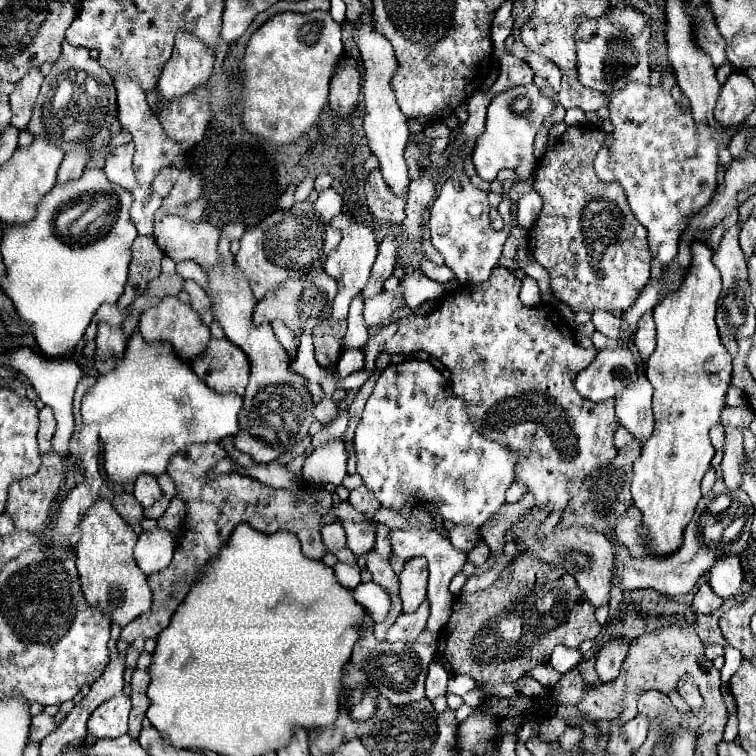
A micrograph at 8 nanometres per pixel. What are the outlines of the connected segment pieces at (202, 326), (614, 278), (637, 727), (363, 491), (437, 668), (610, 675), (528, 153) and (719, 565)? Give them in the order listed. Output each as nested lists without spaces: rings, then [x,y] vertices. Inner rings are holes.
[[[164,297],[156,307],[146,309],[140,315],[140,335],[144,337],[144,341],[148,343],[156,343],[156,341],[168,341],[176,355],[184,361],[192,361],[194,357],[198,357],[204,349],[206,343],[210,341],[210,329],[208,325],[200,319],[200,315],[186,303],[178,301],[178,297]]]
[[[568,127],[566,133],[544,153],[536,171],[534,189],[544,205],[530,229],[530,253],[548,271],[550,289],[574,313],[578,311],[626,311],[632,307],[644,285],[650,281],[650,261],[646,229],[634,219],[624,191],[618,183],[604,183],[594,173],[594,157],[604,145],[606,133],[596,127]]]
[[[638,715],[636,719],[632,719],[632,721],[628,721],[628,723],[624,725],[624,731],[626,731],[626,737],[628,737],[628,741],[632,743],[632,747],[634,747],[634,749],[638,749],[638,747],[642,745],[642,741],[646,739],[646,731],[648,731],[648,717]]]
[[[364,485],[356,487],[354,491],[350,491],[348,501],[360,513],[370,513],[370,511],[376,511],[380,507],[380,503],[376,503],[376,497],[372,495],[372,491],[368,491]]]
[[[432,661],[430,669],[428,669],[428,677],[426,677],[426,697],[432,701],[432,699],[444,695],[448,679],[450,679],[450,673],[442,667],[442,663]]]
[[[612,641],[598,653],[596,673],[602,683],[610,683],[620,673],[620,665],[628,653],[628,641]]]
[[[534,85],[514,87],[496,95],[488,107],[486,129],[478,137],[474,153],[472,153],[472,161],[474,161],[478,177],[484,181],[494,181],[502,169],[518,171],[522,179],[530,177],[536,165],[536,159],[532,155],[534,137],[540,125],[550,117],[554,105],[556,101],[550,97],[544,97]]]
[[[726,555],[726,557],[718,559],[708,571],[710,587],[724,601],[736,595],[742,581],[744,581],[742,567],[740,567],[740,559],[736,555]]]

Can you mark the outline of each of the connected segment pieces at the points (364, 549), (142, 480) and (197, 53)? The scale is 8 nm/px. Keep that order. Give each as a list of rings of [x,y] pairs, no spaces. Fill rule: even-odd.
[[[342,521],[344,531],[348,535],[348,549],[360,557],[374,549],[374,529],[366,523],[354,523],[354,521]]]
[[[140,475],[136,479],[136,485],[134,485],[134,495],[136,499],[140,501],[140,505],[146,509],[146,507],[152,507],[160,497],[162,497],[162,491],[156,483],[156,477],[152,475]]]
[[[188,31],[176,35],[174,53],[162,69],[158,79],[158,95],[166,99],[176,99],[192,89],[204,85],[212,75],[216,53],[210,47],[204,47]]]

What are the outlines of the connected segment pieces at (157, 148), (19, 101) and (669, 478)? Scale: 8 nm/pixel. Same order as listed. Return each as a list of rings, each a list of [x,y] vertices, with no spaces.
[[[116,75],[114,77],[114,87],[118,93],[118,119],[122,123],[122,127],[126,127],[132,133],[134,145],[136,145],[136,153],[134,153],[134,171],[140,183],[148,185],[154,181],[154,175],[158,169],[172,165],[174,157],[180,153],[178,143],[168,139],[156,113],[148,107],[146,103],[146,93],[140,87],[138,79],[132,79],[130,75]]]
[[[38,69],[28,71],[18,83],[16,89],[10,93],[10,109],[12,109],[12,125],[16,129],[26,129],[30,115],[32,115],[32,105],[36,101],[40,83],[42,83],[42,73]]]
[[[704,243],[692,245],[692,267],[688,269],[678,291],[668,291],[660,303],[654,307],[656,321],[656,349],[646,361],[646,377],[654,387],[654,433],[642,445],[640,457],[634,461],[634,479],[632,479],[632,499],[634,505],[642,511],[642,531],[644,547],[652,557],[668,557],[678,551],[684,529],[694,515],[694,507],[700,501],[700,481],[710,467],[714,457],[714,447],[710,443],[708,431],[712,425],[720,423],[720,411],[724,409],[724,397],[732,377],[732,357],[726,347],[720,343],[714,313],[722,289],[720,271],[712,263],[712,249]]]

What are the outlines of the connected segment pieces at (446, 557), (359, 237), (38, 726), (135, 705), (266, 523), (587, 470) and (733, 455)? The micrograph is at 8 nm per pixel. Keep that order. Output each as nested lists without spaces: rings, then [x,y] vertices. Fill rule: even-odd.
[[[394,529],[390,533],[390,543],[394,555],[402,557],[404,561],[410,561],[414,557],[426,557],[428,559],[429,579],[427,587],[427,598],[430,601],[430,619],[426,629],[428,631],[442,631],[452,615],[452,603],[446,603],[446,591],[448,583],[452,581],[454,575],[458,575],[466,563],[466,551],[456,549],[444,535],[440,535],[434,529]]]
[[[340,213],[336,215],[330,225],[334,229],[340,229],[342,231],[342,241],[340,245],[326,257],[326,263],[324,263],[324,271],[336,279],[338,283],[338,295],[334,299],[334,309],[332,309],[332,317],[334,319],[346,319],[348,315],[348,307],[350,307],[350,301],[364,289],[368,277],[370,277],[370,269],[372,269],[372,263],[376,259],[376,253],[378,253],[378,243],[376,243],[376,237],[372,233],[370,227],[362,225],[362,223],[356,223],[354,219],[350,219],[348,215]]]
[[[40,713],[36,717],[32,717],[32,725],[30,725],[30,741],[42,741],[46,735],[50,735],[60,723],[46,715],[46,713]]]
[[[134,691],[130,697],[132,697],[132,711],[130,711],[128,735],[132,735],[136,739],[140,735],[140,729],[142,729],[142,719],[150,707],[150,699],[146,697],[146,693],[138,693],[138,691]]]
[[[208,443],[190,445],[184,451],[180,451],[180,455],[174,455],[170,459],[166,473],[172,477],[176,485],[176,495],[184,499],[186,507],[192,507],[192,509],[186,511],[188,519],[182,529],[184,537],[176,547],[170,567],[148,577],[148,585],[154,593],[152,609],[122,629],[122,635],[120,635],[122,641],[126,639],[128,643],[132,643],[140,635],[158,637],[168,627],[172,613],[184,601],[190,587],[206,571],[206,563],[216,559],[216,555],[220,555],[220,549],[228,543],[232,531],[240,523],[248,523],[252,529],[268,535],[276,531],[290,531],[298,535],[298,541],[302,543],[302,553],[308,559],[320,561],[326,555],[326,547],[320,539],[320,529],[318,529],[322,519],[318,507],[320,509],[328,507],[328,503],[332,503],[332,493],[318,487],[308,487],[308,495],[298,497],[298,495],[292,495],[290,491],[268,487],[260,481],[242,477],[238,473],[218,475],[212,481],[207,481],[210,470],[224,457],[226,452],[219,444]]]
[[[494,267],[488,281],[462,285],[460,289],[446,293],[430,313],[422,317],[402,317],[396,335],[382,345],[382,351],[392,355],[426,351],[442,361],[452,373],[452,393],[470,407],[470,417],[478,433],[514,449],[520,455],[516,479],[528,485],[528,491],[536,497],[538,505],[544,505],[550,511],[562,511],[578,493],[584,479],[598,471],[604,461],[616,457],[612,435],[618,427],[618,419],[614,415],[614,399],[592,403],[582,399],[574,389],[576,375],[592,363],[598,351],[594,347],[582,349],[574,339],[572,327],[556,311],[546,311],[552,307],[524,307],[519,297],[520,288],[521,281],[514,273],[504,267]]]
[[[728,427],[726,429],[726,441],[724,441],[724,459],[722,459],[724,483],[726,483],[728,489],[740,487],[742,463],[744,463],[744,449],[742,449],[740,429]]]

